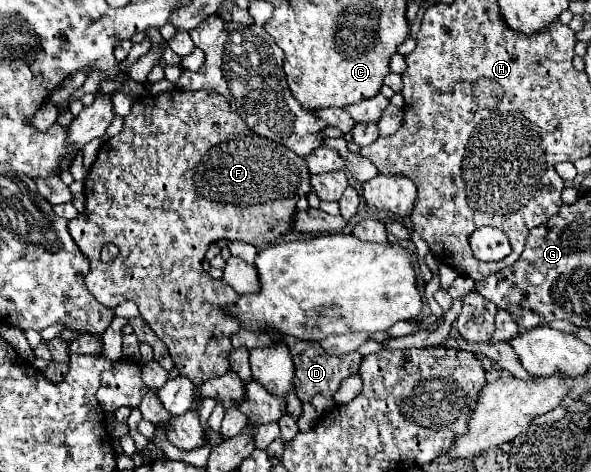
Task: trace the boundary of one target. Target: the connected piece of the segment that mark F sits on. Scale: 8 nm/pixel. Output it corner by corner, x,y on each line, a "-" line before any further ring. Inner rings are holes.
172,90
172,92
166,92
166,94
158,94
158,96
148,94
148,96
139,97
132,105
130,114
124,118
123,129
118,136
106,140
100,146
98,156
96,156
94,164
90,166
88,176
84,180
86,212
80,214
80,218
74,218
72,222
68,222
68,228
70,228
70,234
72,234
74,242
78,244
80,252
90,262
90,272
86,274
84,284
88,286
88,292
106,308
116,308
124,300
134,300
136,302
136,306
140,310
140,316
148,322
148,326
154,330
154,334
166,344
172,360
176,362
176,368
178,368
180,376
186,376
194,384
196,400
190,406
190,410
198,412
198,408
200,408
200,386
206,380
216,378
216,376
224,376
230,370
230,362
228,362
228,356
230,356
230,350
232,350
230,336
240,330
240,326
236,326
236,322
232,322
232,318
228,318
224,314
224,310
222,310
224,306
230,306
232,302
236,302
238,294
224,280
210,278
210,274
204,272
204,268
202,268
202,260
204,260
204,254
206,254
208,246
212,242
218,242
218,240
242,240
242,242
248,242
248,244
252,244
256,248
272,244
280,236
292,232
292,216
296,214
296,202
298,202
298,198
308,196
310,190
312,190
312,186
310,186
310,172
308,172
306,160
302,156
294,154
292,150
288,150
286,146
254,134
246,126
246,122
236,112
232,112
232,108
226,102
226,98
222,94
218,94
218,92
208,92
208,90
192,90
192,92
-
106,244
118,246
118,256
112,262
102,262
100,260
100,250

